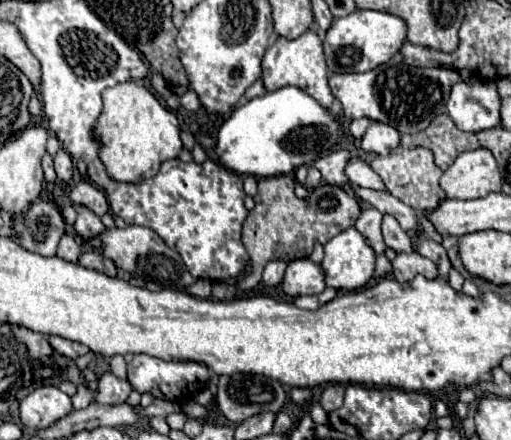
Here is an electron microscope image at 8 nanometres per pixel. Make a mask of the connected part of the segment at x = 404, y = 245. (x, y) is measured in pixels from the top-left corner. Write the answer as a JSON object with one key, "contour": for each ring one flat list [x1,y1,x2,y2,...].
{"contour":[[383,214,383,222,381,222,381,232,383,232,383,240,389,248,393,248,395,252,411,252,411,238,405,230,401,230,399,222,391,216,391,214]]}

